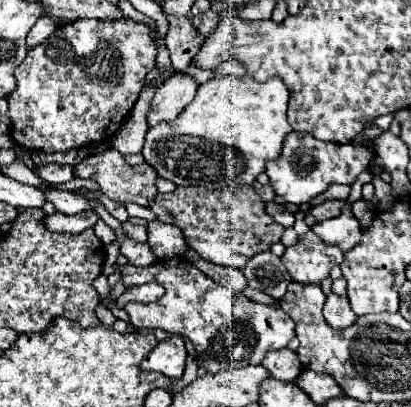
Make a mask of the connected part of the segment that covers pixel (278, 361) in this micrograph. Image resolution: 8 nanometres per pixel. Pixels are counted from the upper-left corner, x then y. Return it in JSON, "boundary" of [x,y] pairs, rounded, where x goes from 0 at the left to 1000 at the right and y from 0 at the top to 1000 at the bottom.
{"boundary":[[[703,855],[674,860],[674,865],[655,865],[640,889],[635,889],[655,919],[664,919],[664,929],[689,934],[689,939],[718,939],[718,929],[727,924],[727,914],[737,909],[723,870]]]}

